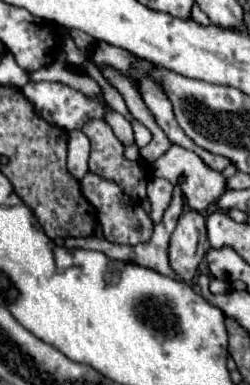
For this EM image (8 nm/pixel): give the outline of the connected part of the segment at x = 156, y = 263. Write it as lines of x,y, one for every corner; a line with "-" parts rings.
174,186
174,194
172,194
172,202
170,206
166,208
164,212
164,218
160,224
156,224
154,228
154,234
150,238
150,244
138,244
138,246
124,246
124,244
112,244
104,238
98,238
98,236
88,236
88,238
66,238
66,246
68,248
86,248
86,250
100,250
104,252
108,258
112,260
122,260
122,262
134,262
134,264
140,264
140,266
146,266
146,268
152,268
164,276
170,276
170,278
176,278
174,270
170,268
168,264
168,240
170,240
170,234
174,232
176,224
178,224
178,218
182,216
182,210
184,210
184,196
182,196
182,190
178,186

